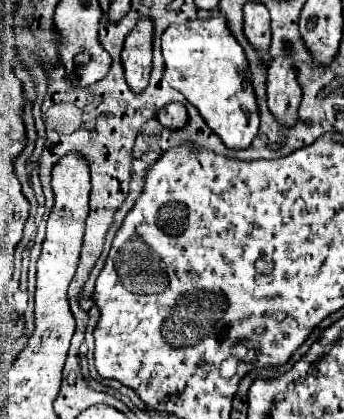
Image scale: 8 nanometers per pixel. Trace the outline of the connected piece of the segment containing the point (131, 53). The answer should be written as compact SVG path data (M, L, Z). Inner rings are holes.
M142 16L142 20L138 20L124 42L122 64L126 72L126 82L130 82L130 88L134 92L142 92L146 88L152 72L152 32L152 20Z

